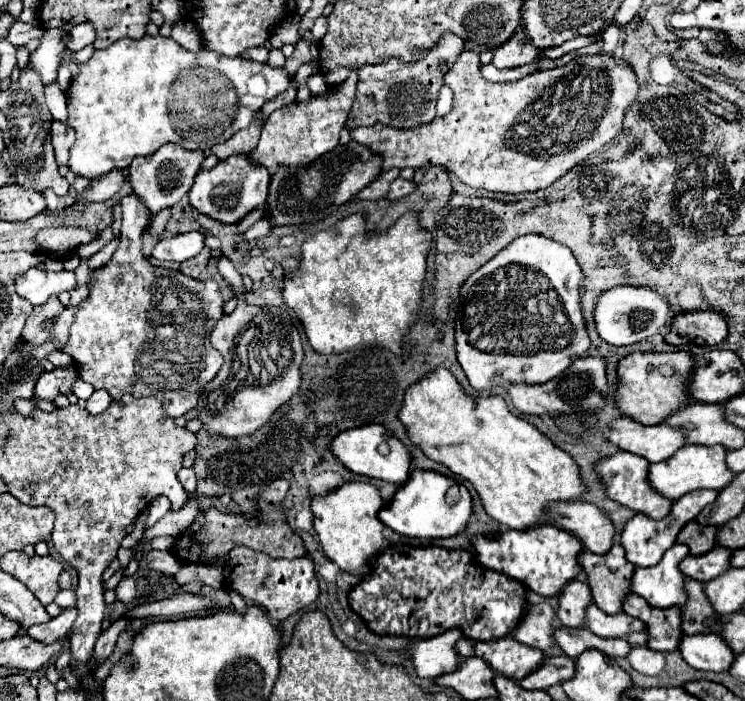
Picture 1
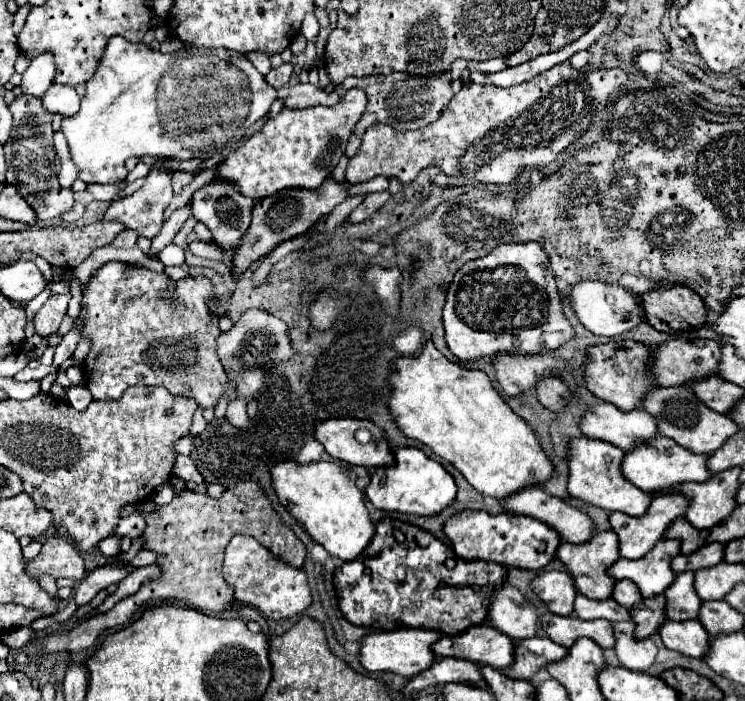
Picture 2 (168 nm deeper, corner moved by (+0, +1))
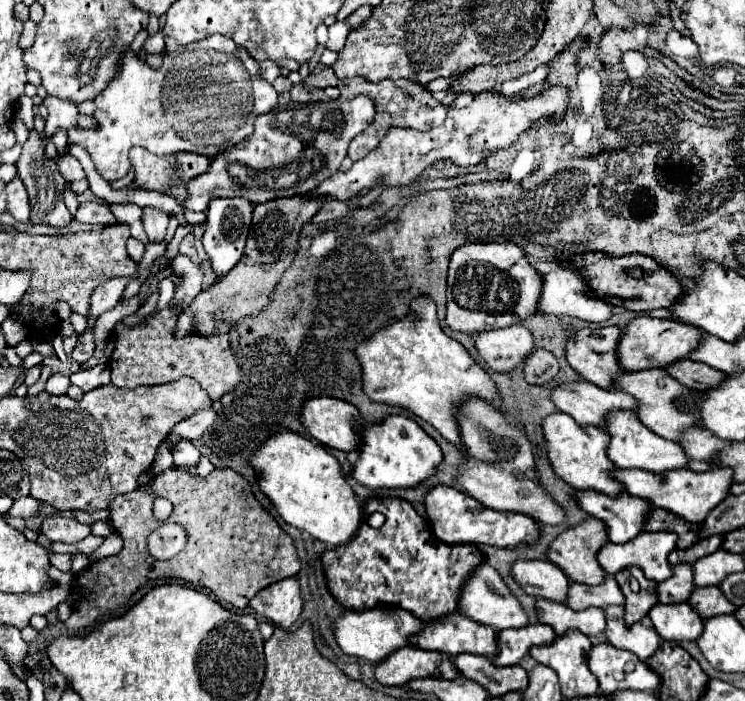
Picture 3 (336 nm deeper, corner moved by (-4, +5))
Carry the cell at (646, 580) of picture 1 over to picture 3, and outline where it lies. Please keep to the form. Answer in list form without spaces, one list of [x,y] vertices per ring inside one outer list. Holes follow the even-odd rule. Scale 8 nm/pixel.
[[[641,531],[635,539],[621,545],[605,543],[597,553],[597,561],[605,573],[619,573],[629,565],[637,565],[643,569],[645,577],[659,583],[671,577],[667,555],[675,547],[675,541],[677,535],[669,531]]]

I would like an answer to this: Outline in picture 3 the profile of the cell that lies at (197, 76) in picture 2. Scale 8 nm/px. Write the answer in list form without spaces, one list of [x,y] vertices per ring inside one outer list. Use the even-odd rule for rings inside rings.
[[[207,37],[205,41],[195,43],[195,47],[181,51],[181,55],[165,55],[163,67],[157,71],[143,63],[141,57],[137,57],[133,51],[125,51],[119,63],[119,75],[113,79],[113,85],[109,85],[109,89],[105,89],[95,99],[95,105],[95,117],[97,121],[101,121],[101,129],[93,131],[73,127],[69,129],[69,141],[83,145],[89,151],[101,177],[113,183],[127,175],[129,149],[135,145],[145,147],[155,155],[195,151],[207,157],[215,157],[217,153],[221,153],[221,149],[229,149],[229,145],[235,145],[237,141],[251,137],[255,117],[269,113],[277,105],[277,91],[271,83],[263,81],[259,73],[253,79],[241,59],[235,59],[231,53],[221,53],[221,49],[217,49],[215,53],[215,41],[213,37]]]

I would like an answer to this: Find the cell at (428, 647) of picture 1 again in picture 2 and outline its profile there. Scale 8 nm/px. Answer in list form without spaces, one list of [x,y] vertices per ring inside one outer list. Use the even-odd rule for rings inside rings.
[[[395,629],[395,631],[377,631],[367,635],[361,645],[361,665],[367,671],[393,671],[399,675],[415,677],[421,671],[429,669],[437,655],[433,653],[433,643],[439,641],[443,635],[439,631],[427,629]]]

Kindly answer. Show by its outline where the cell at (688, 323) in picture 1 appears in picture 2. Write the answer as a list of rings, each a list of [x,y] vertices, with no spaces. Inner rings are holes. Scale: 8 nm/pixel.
[[[671,285],[643,293],[641,303],[645,305],[647,321],[663,333],[673,333],[673,321],[687,323],[693,329],[701,329],[707,323],[705,301],[683,285]]]

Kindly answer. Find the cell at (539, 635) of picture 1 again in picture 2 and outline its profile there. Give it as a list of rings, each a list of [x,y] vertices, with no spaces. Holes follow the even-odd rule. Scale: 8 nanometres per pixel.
[[[503,585],[489,605],[489,625],[495,625],[511,639],[531,639],[537,635],[537,607],[511,585]]]

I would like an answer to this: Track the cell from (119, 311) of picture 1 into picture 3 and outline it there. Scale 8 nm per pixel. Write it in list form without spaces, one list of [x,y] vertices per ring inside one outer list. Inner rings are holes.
[[[165,309],[159,311],[153,319],[149,319],[145,325],[137,325],[133,329],[123,327],[123,323],[117,323],[113,329],[113,337],[117,341],[113,359],[109,361],[109,367],[113,371],[111,383],[117,387],[139,387],[139,385],[161,385],[177,381],[179,377],[187,375],[199,381],[199,385],[209,393],[213,401],[221,399],[227,391],[233,389],[233,385],[239,383],[241,371],[233,357],[229,337],[217,335],[217,337],[199,337],[199,335],[187,335],[183,339],[177,339],[173,335],[173,329],[177,325],[181,309]]]

